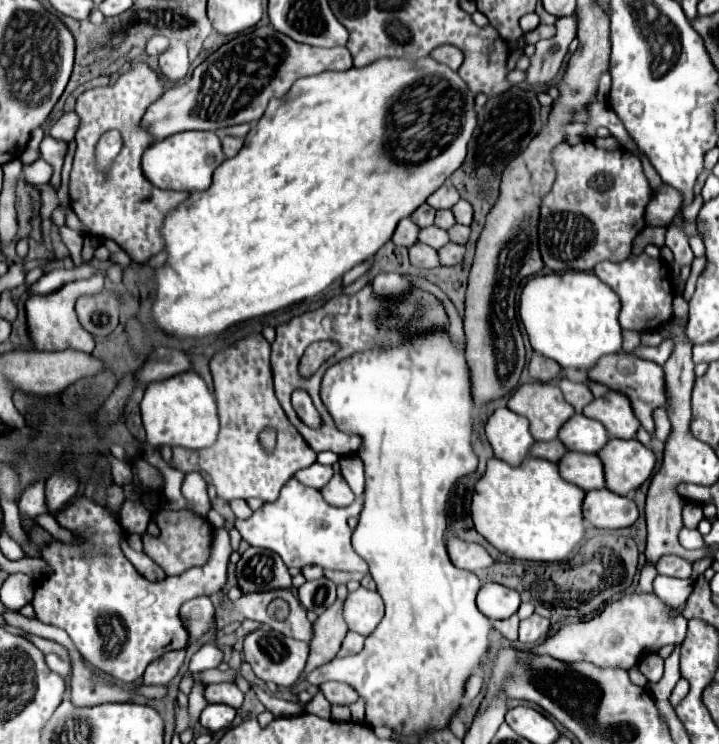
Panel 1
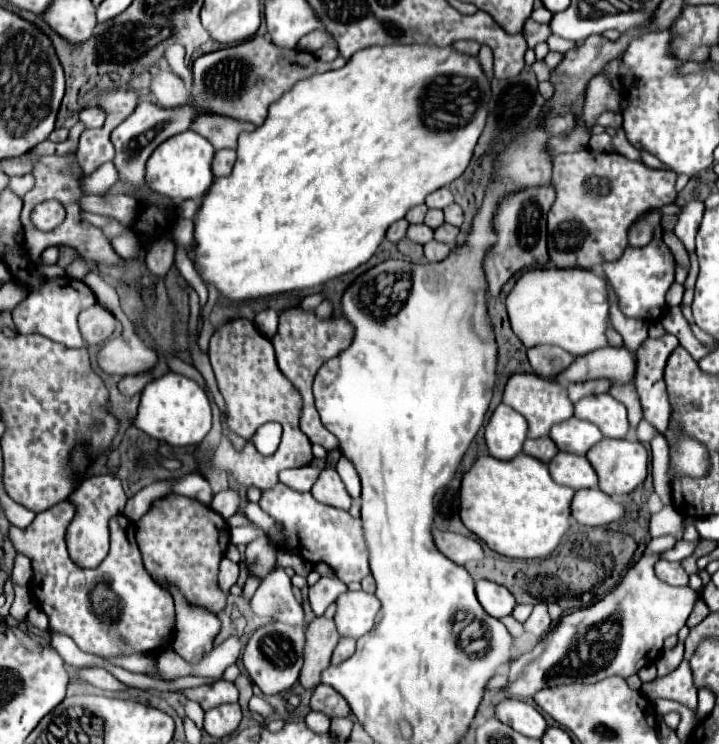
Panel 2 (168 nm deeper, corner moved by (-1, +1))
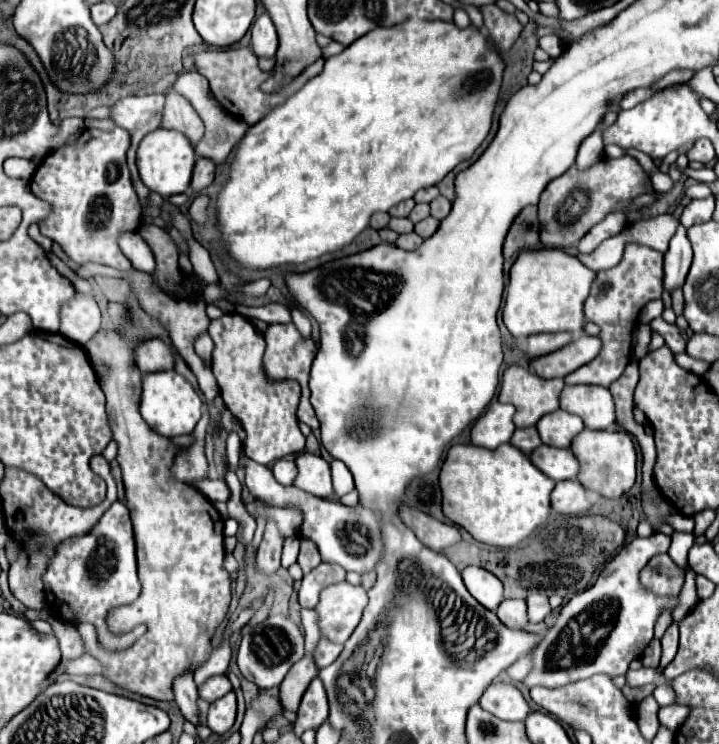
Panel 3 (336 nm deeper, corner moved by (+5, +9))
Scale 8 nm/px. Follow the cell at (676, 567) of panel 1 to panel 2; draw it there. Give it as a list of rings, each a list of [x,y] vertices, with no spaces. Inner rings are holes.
[[[665,559],[655,563],[655,573],[661,581],[665,581],[669,585],[687,585],[687,581],[689,581],[689,575],[685,573],[681,563],[665,561]]]

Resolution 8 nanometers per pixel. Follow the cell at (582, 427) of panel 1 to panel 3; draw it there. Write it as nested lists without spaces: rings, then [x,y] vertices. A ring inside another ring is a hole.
[[[557,409],[549,415],[545,415],[537,423],[537,431],[541,435],[541,441],[545,445],[553,447],[569,447],[571,439],[583,431],[583,421],[577,415],[571,415],[563,409]]]

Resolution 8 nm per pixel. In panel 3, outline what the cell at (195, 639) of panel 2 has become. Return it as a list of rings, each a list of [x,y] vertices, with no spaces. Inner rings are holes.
[[[185,673],[181,677],[175,679],[173,683],[173,691],[175,691],[175,703],[179,705],[183,717],[193,723],[199,725],[199,707],[197,707],[197,687],[193,683],[193,675]]]

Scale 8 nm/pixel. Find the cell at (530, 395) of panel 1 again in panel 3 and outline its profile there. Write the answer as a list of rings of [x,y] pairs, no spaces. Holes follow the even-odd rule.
[[[511,365],[503,373],[499,401],[515,405],[515,427],[531,427],[543,415],[559,409],[559,393],[563,379],[541,379],[533,371]]]

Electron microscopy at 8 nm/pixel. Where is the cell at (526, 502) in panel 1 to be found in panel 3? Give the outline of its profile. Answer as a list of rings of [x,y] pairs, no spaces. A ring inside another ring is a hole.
[[[505,443],[495,451],[475,445],[453,445],[439,473],[443,515],[461,525],[473,539],[493,547],[517,547],[549,517],[549,495],[555,481],[543,475],[525,453]]]

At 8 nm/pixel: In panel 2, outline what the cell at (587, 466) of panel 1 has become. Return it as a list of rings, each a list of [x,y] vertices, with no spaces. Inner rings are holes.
[[[559,451],[559,455],[549,463],[549,471],[559,485],[567,485],[575,491],[597,487],[597,473],[583,455]]]

